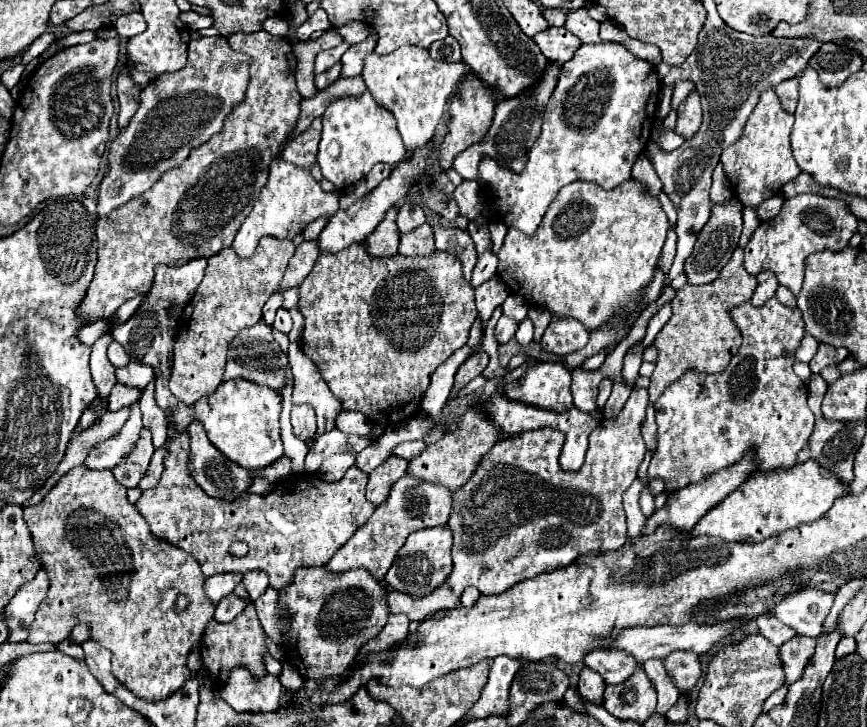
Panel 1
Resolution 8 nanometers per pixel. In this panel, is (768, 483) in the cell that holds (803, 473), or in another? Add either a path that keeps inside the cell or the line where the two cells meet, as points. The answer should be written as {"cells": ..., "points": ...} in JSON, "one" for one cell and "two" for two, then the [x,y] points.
{"cells":"one","points":[[785,481]]}

